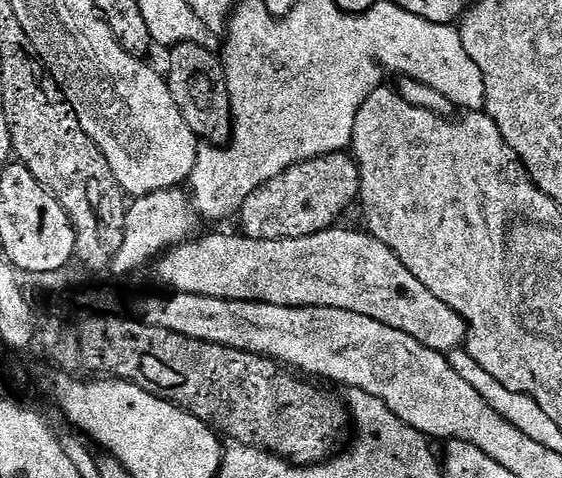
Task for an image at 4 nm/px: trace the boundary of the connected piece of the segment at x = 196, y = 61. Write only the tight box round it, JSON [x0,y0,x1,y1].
[167,42,233,146]

